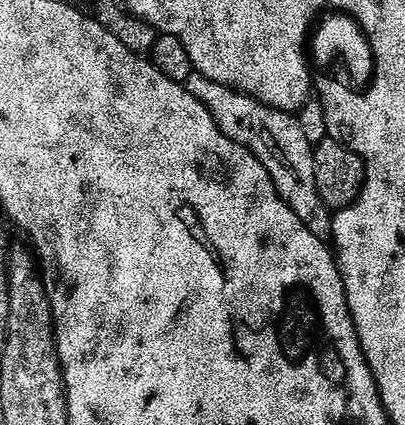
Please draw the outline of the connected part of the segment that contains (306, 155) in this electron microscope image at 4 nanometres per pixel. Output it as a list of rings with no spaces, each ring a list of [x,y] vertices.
[[[197,72],[184,84],[184,90],[185,93],[196,96],[197,102],[204,104],[208,117],[216,120],[224,136],[248,148],[262,161],[276,184],[278,194],[288,204],[288,208],[300,216],[304,228],[308,228],[308,232],[317,238],[333,239],[334,214],[318,191],[315,147],[304,136],[299,119],[293,113],[273,110],[271,106],[241,94],[238,90],[216,84],[216,80],[208,80],[208,76]]]

